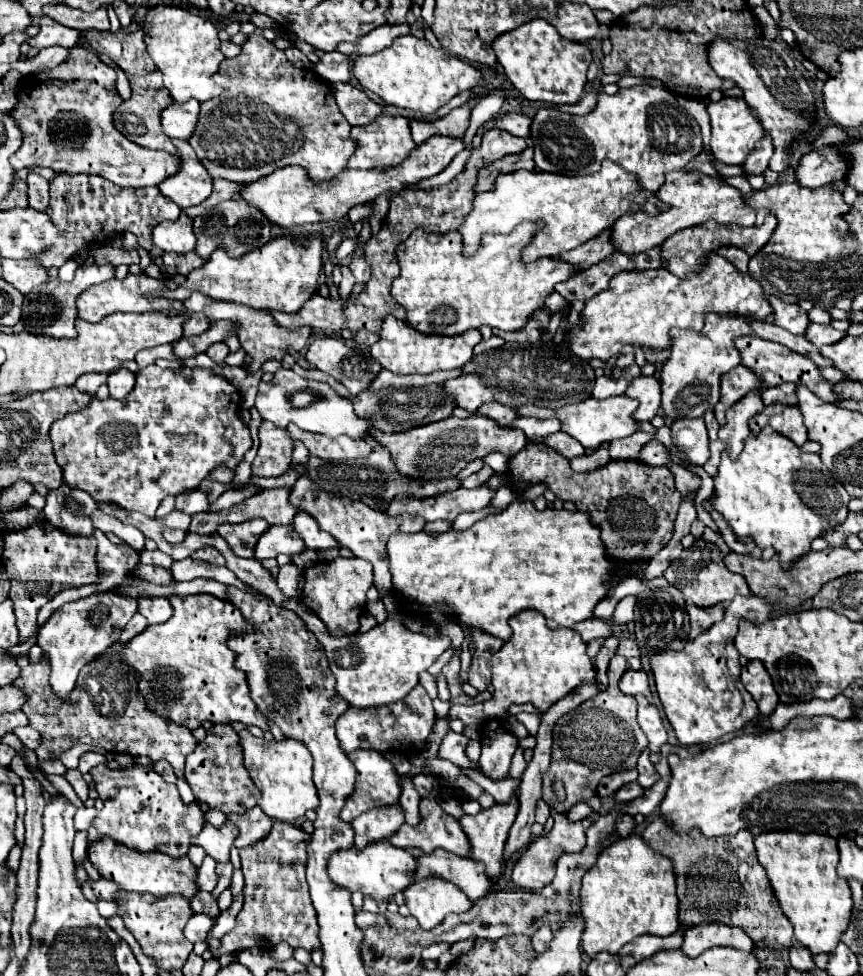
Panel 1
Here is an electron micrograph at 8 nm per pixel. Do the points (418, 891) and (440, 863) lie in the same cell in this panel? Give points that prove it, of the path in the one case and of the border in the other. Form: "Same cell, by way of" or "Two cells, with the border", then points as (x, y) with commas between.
Two cells, with the border (412, 882), (418, 882), (428, 877), (437, 877), (452, 882), (455, 886), (458, 886), (458, 889), (462, 890), (462, 893), (465, 893), (466, 895)

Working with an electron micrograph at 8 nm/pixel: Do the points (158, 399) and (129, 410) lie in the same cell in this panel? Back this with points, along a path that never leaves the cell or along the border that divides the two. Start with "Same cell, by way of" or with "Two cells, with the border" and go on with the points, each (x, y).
Same cell, by way of (150, 399), (141, 415)

